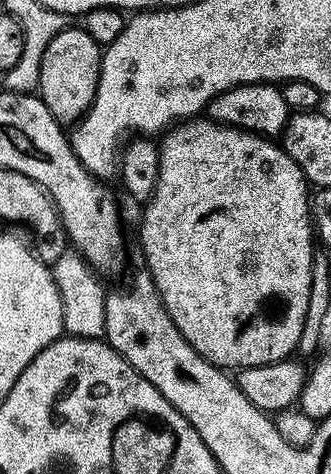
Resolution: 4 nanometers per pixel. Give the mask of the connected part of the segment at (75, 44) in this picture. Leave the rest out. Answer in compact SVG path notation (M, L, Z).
M67 26L57 33L41 58L40 80L37 95L55 115L60 124L67 126L82 120L87 107L93 102L99 84L101 45L93 42L82 26Z

